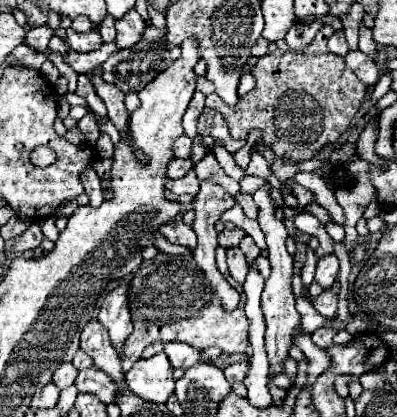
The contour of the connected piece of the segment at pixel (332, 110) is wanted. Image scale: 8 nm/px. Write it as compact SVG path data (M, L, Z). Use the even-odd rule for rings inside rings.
M325 25L303 53L269 53L259 57L251 69L255 87L239 99L237 105L229 107L223 101L219 103L215 93L207 97L207 107L223 115L233 139L245 141L251 129L261 131L261 143L275 153L271 171L281 183L281 195L287 207L297 207L291 187L299 173L295 163L313 159L323 147L335 143L341 133L345 133L367 95L367 87L345 65L345 59L327 49L327 37L331 35L333 27Z

